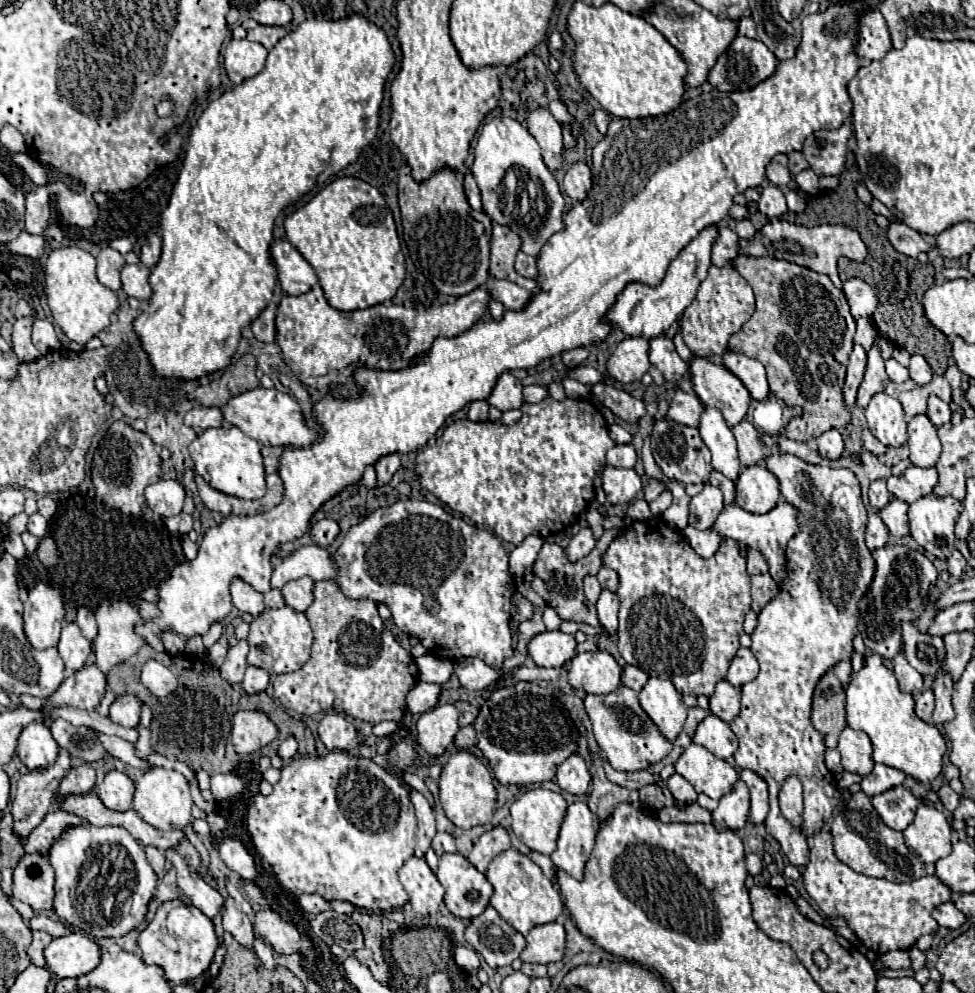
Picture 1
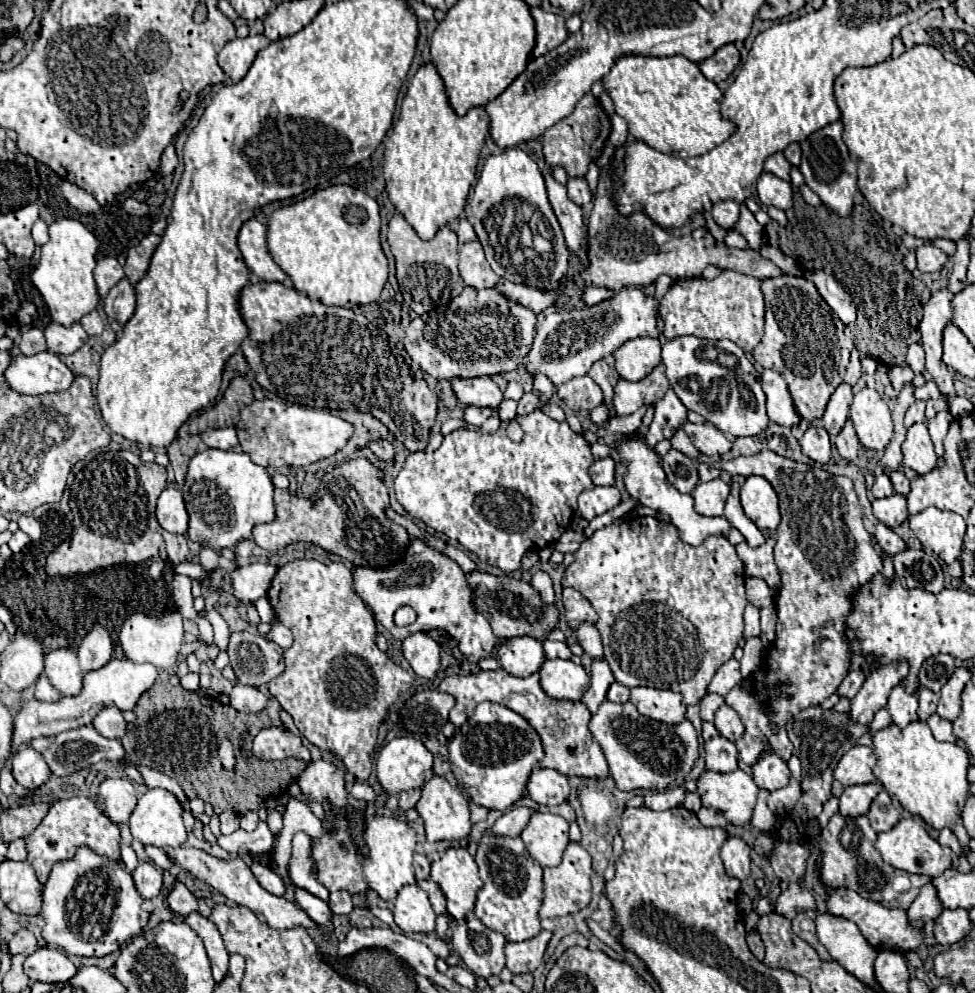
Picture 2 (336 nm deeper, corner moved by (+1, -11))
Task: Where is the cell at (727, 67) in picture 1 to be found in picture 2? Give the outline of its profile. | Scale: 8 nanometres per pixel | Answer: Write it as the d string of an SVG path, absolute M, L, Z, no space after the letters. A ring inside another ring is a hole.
M727 43L727 45L719 47L711 57L701 61L699 69L707 79L711 79L715 83L721 83L723 79L727 79L733 73L733 69L739 63L739 59L741 57L739 57L737 47L733 43Z

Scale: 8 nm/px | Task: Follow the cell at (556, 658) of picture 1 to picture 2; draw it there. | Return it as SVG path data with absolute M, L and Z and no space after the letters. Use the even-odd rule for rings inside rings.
M515 637L499 645L497 659L507 673L515 677L527 677L539 671L545 661L545 653L541 641L531 637Z

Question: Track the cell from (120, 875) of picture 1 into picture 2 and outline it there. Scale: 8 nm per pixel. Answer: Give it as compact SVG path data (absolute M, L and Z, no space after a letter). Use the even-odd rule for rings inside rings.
M81 847L73 859L55 863L45 883L41 909L45 917L43 939L61 947L67 955L103 957L115 953L147 925L149 913L141 903L143 899L135 889L133 877L123 865Z

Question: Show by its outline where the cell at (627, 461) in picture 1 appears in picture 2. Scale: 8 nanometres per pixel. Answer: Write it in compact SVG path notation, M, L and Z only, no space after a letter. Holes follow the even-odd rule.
M605 457L591 465L591 481L593 485L613 485L615 483L615 461Z

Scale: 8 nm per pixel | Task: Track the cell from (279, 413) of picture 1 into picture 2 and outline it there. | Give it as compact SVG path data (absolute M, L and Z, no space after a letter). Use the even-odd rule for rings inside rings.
M273 399L253 401L251 405L243 407L241 419L235 427L243 451L257 465L269 469L279 469L285 465L307 467L315 461L331 457L347 445L355 431L355 427L349 421L331 415L325 408L295 405Z

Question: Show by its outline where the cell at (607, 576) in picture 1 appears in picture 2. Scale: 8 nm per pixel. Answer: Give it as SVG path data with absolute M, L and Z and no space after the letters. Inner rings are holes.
M563 589L563 609L565 621L575 631L581 623L597 623L597 613L591 603L575 589Z

